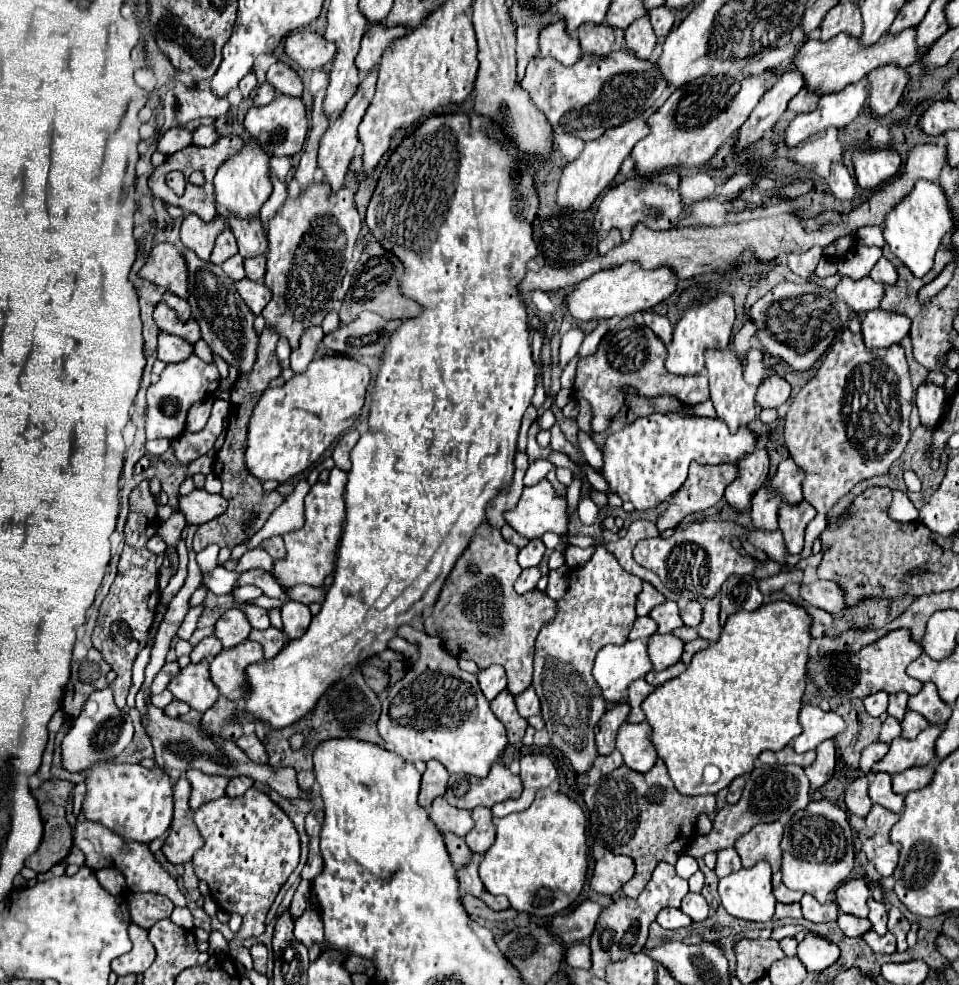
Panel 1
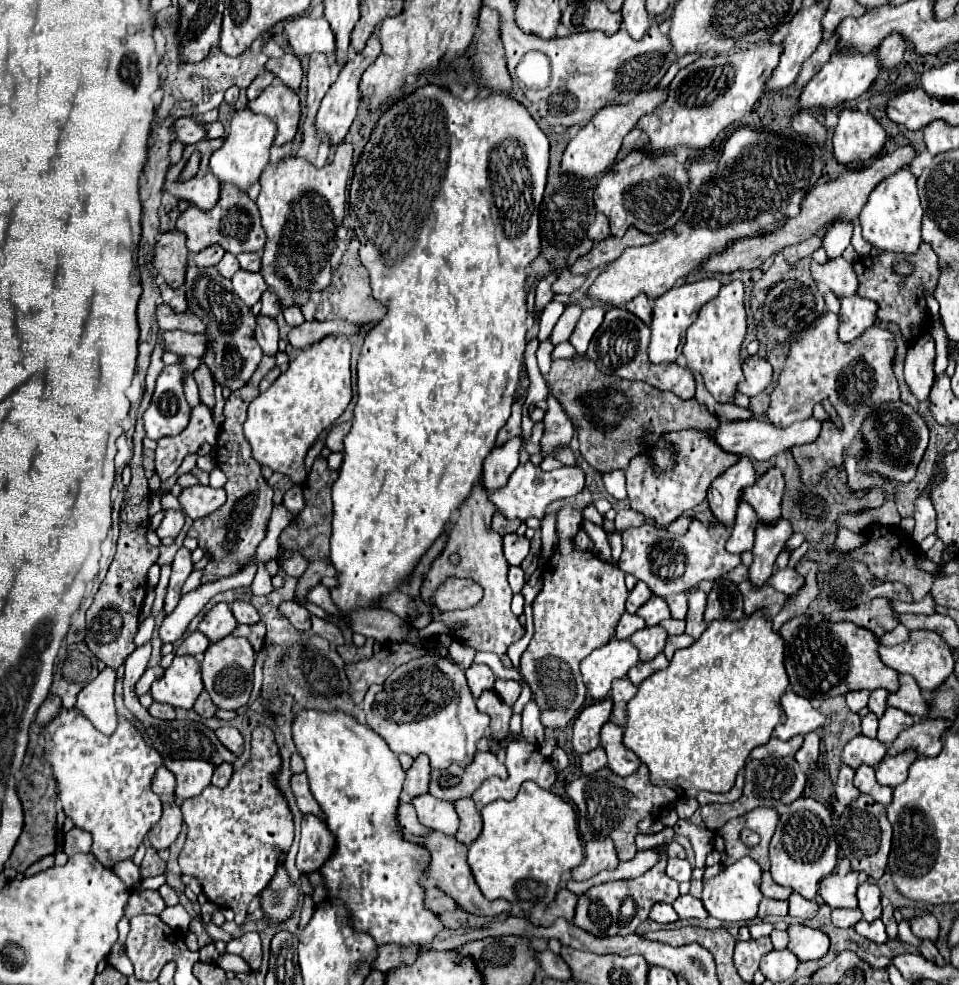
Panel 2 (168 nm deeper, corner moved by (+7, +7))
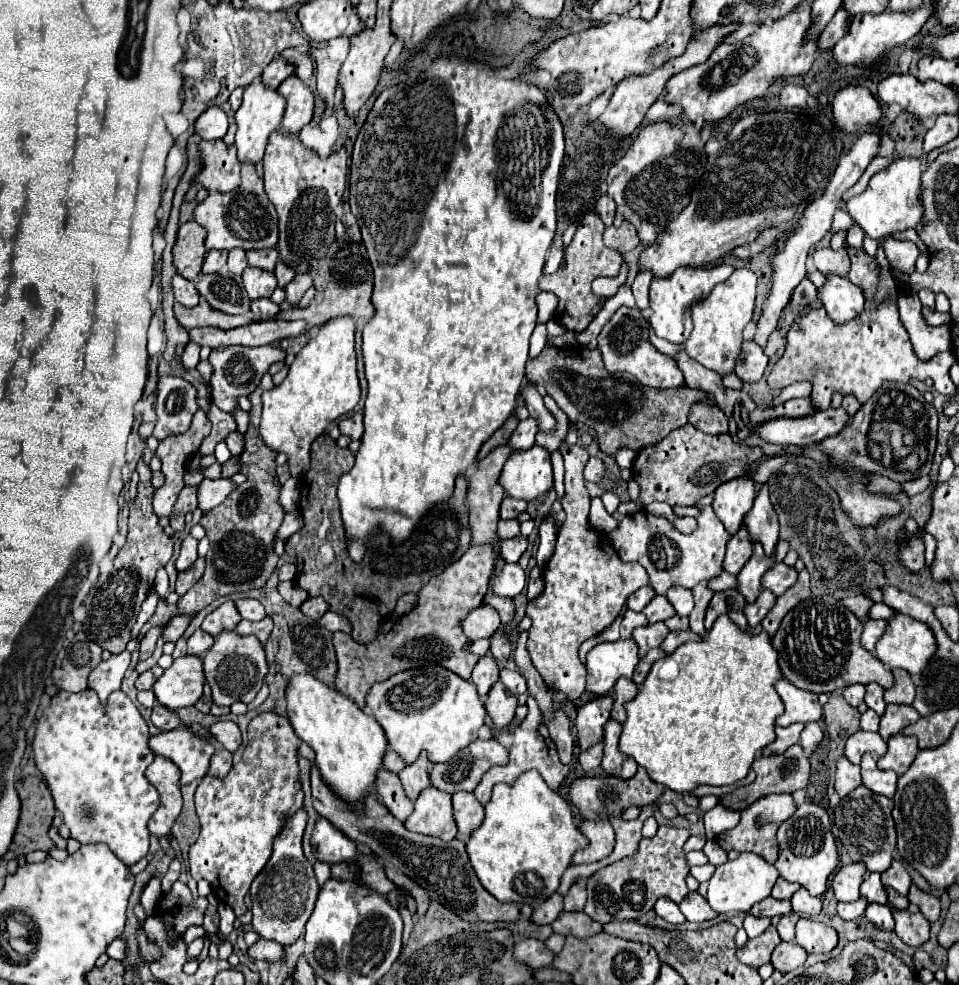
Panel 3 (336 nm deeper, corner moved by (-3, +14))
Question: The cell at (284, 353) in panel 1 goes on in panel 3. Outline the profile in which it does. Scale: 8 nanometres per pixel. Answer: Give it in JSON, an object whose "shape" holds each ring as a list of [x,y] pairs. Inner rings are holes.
{"shape":[[[260,298],[260,300],[252,302],[252,312],[254,312],[254,316],[268,320],[268,318],[276,318],[276,314],[280,312],[280,306],[268,298]]]}

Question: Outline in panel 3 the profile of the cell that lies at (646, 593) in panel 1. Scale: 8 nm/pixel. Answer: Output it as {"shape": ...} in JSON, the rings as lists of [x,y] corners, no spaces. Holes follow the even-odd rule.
{"shape":[[[644,586],[644,588],[636,590],[636,592],[628,598],[628,608],[632,608],[634,612],[640,612],[654,596],[656,596],[654,588],[652,588],[652,586]]]}

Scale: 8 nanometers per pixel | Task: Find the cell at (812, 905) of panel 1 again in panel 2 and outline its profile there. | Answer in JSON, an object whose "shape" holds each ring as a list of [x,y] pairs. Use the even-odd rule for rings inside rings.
{"shape":[[[792,893],[790,899],[788,899],[788,903],[790,903],[788,915],[792,915],[792,917],[812,919],[812,917],[818,913],[818,903],[816,903],[816,901],[802,899],[802,895],[798,895],[798,893]]]}

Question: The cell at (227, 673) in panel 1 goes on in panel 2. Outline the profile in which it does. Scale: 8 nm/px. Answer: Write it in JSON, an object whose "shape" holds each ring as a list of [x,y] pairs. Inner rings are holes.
{"shape":[[[228,635],[216,643],[210,643],[200,661],[200,669],[202,669],[204,689],[208,691],[212,703],[218,709],[236,711],[238,707],[248,703],[252,691],[252,667],[254,667],[254,649],[246,639]]]}

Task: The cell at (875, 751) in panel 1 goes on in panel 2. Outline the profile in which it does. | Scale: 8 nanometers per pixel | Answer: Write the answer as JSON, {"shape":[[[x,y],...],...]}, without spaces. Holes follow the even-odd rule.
{"shape":[[[864,735],[854,737],[846,743],[840,759],[844,765],[850,765],[852,769],[858,769],[860,765],[878,765],[886,757],[886,747],[878,743],[878,739],[870,739]]]}

